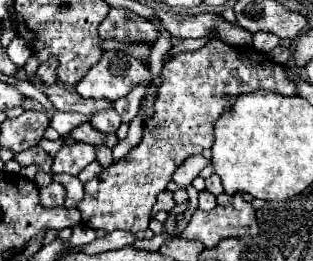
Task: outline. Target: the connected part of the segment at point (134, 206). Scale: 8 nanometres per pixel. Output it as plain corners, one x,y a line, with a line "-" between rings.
211,39
203,49
197,49
193,53
175,55
171,61
163,65
161,75
163,75
163,83
155,97
153,115
145,119
143,137
139,145
131,147
131,151
119,163
107,167
101,175
85,183
85,199
77,205
77,209
81,211
83,223
93,229
103,229
107,233
115,229
123,229
131,233
147,229
151,207
155,205
157,195
165,191
173,171
183,163
183,159
187,159
187,155
199,155
203,149
209,149
213,145
215,121
223,113
223,109
227,109
233,103
233,97
237,97
239,93
269,89
281,95
297,95
295,85
283,73
283,65
257,65
257,55
251,55
251,49
229,47
219,39

